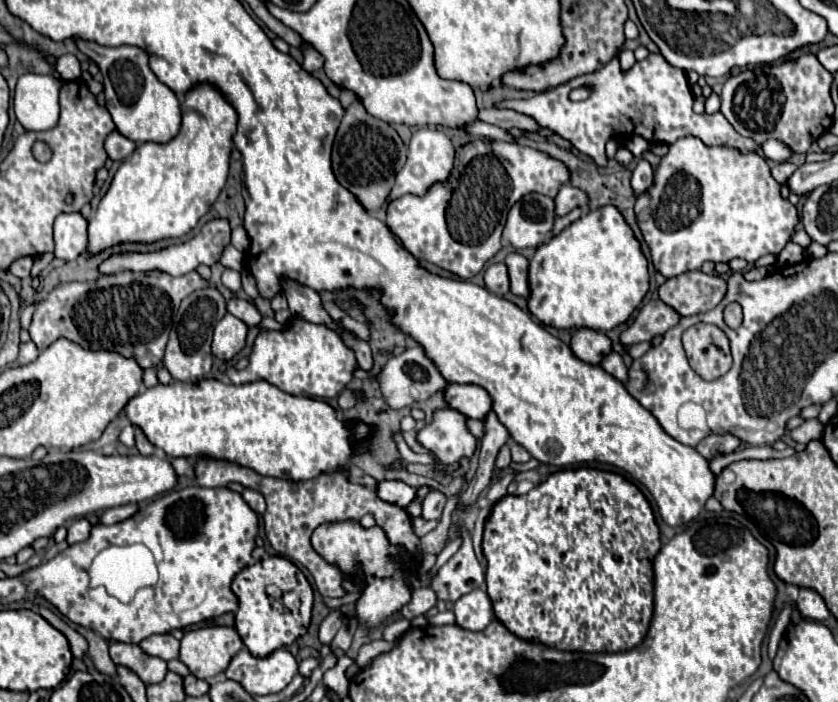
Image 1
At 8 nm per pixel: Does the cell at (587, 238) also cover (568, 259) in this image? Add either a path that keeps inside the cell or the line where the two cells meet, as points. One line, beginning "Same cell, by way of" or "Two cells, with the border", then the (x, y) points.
Same cell, by way of (577, 249)

